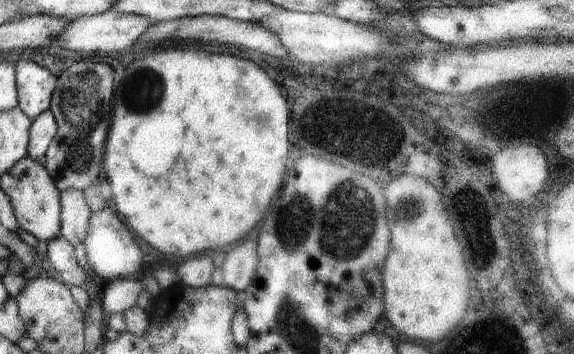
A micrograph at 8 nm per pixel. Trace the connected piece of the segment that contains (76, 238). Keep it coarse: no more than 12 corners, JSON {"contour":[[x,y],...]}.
{"contour":[[63,190],[59,236],[83,243],[92,209],[84,190]]}

